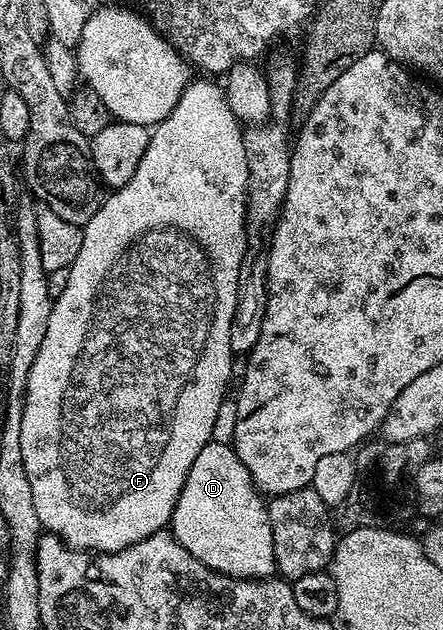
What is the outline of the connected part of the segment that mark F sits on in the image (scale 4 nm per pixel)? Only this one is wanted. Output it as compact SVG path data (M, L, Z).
M192 80L184 89L180 101L173 107L172 113L158 125L151 129L149 147L145 147L145 155L141 155L141 163L137 171L133 171L133 179L125 183L120 189L108 192L103 198L101 207L93 219L89 219L82 226L83 238L81 251L77 251L77 259L69 267L69 279L65 283L65 291L51 302L49 327L45 331L45 339L41 342L41 351L37 351L37 359L33 359L33 371L29 371L27 380L27 394L23 400L23 414L21 415L21 459L25 463L25 475L29 477L29 487L33 493L33 507L37 509L37 519L40 526L48 534L59 537L73 549L82 549L89 553L112 553L121 551L149 535L166 530L171 523L171 516L175 510L177 499L181 495L181 487L185 487L185 479L189 475L189 467L193 467L193 459L201 455L201 447L211 442L213 422L217 419L217 411L221 403L228 396L227 384L231 381L231 360L233 354L229 343L229 331L233 323L233 315L239 298L239 268L243 266L243 258L247 256L247 184L249 183L249 163L245 159L244 126L233 115L227 102L227 94L222 84L214 85L214 80Z

